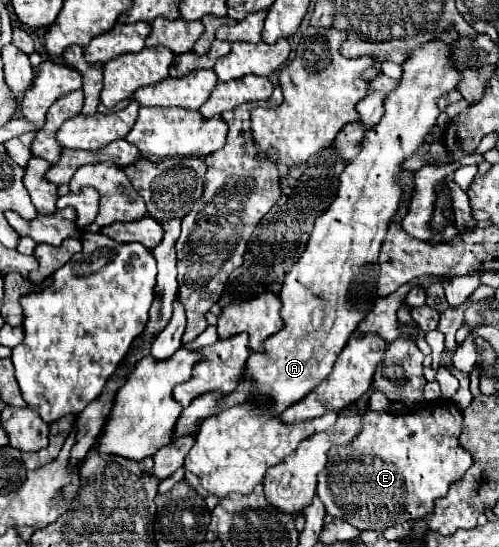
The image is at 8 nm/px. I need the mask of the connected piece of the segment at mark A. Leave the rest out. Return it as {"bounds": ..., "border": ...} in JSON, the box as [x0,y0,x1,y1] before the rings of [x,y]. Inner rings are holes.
{"bounds":[244,30,460,414],"border":[[[446,30],[442,36],[414,48],[402,64],[402,76],[398,86],[384,98],[384,114],[380,122],[364,134],[360,144],[360,154],[344,168],[340,174],[340,188],[334,202],[328,210],[316,220],[308,246],[300,260],[290,268],[286,274],[280,300],[282,300],[282,320],[286,326],[270,336],[264,342],[264,352],[250,352],[244,382],[252,382],[252,394],[266,394],[272,398],[270,410],[280,414],[300,398],[304,398],[310,390],[314,390],[330,372],[332,366],[346,346],[352,332],[358,328],[360,320],[364,320],[366,312],[370,310],[376,294],[376,278],[380,274],[378,266],[378,252],[388,232],[388,222],[396,214],[400,206],[400,186],[396,184],[398,174],[402,172],[402,162],[416,154],[422,146],[424,138],[428,136],[430,128],[436,124],[440,114],[436,106],[436,98],[448,94],[460,82],[460,72],[452,66],[450,48],[458,40],[456,30]]]}

